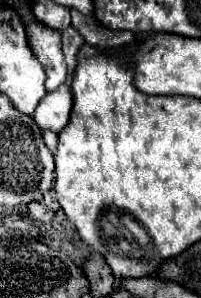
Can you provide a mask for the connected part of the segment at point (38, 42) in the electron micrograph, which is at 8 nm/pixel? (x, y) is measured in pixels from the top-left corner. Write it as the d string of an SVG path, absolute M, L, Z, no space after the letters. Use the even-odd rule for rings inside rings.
M30 21L26 25L28 45L36 59L44 65L48 75L46 89L54 91L60 83L66 81L66 61L62 55L62 33L52 31L52 27L44 27L40 21Z

